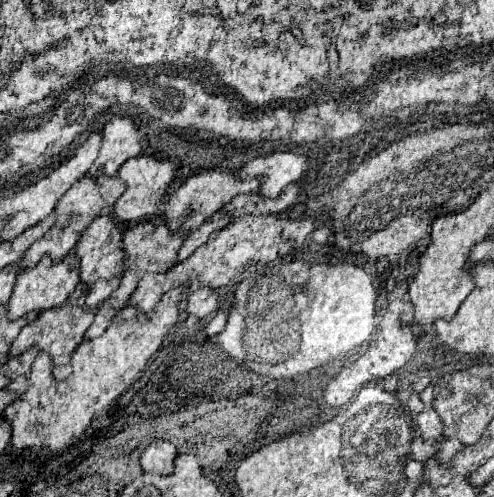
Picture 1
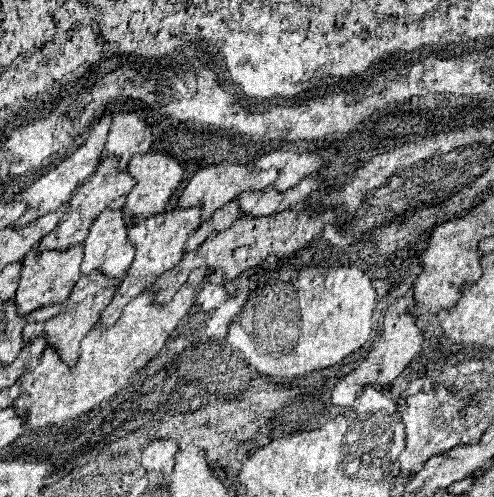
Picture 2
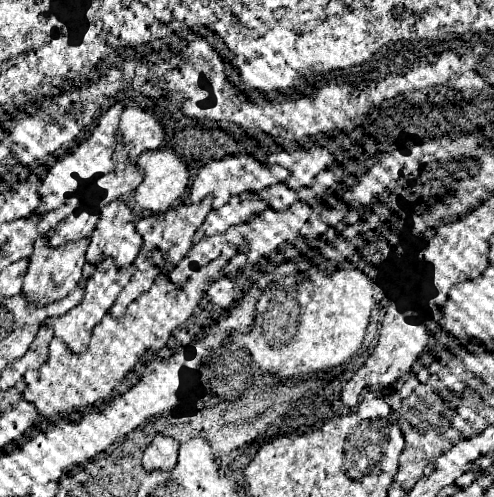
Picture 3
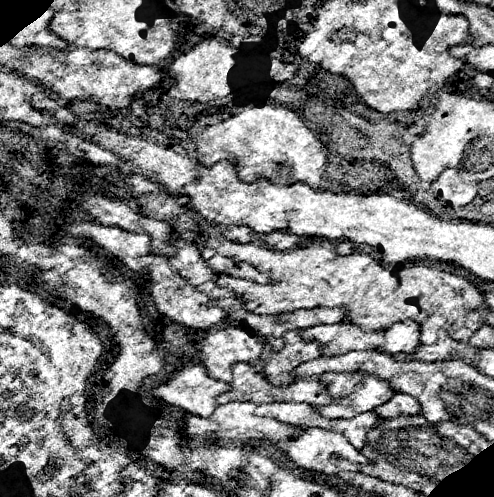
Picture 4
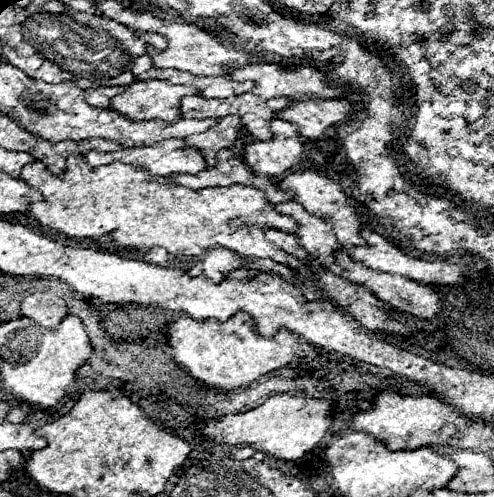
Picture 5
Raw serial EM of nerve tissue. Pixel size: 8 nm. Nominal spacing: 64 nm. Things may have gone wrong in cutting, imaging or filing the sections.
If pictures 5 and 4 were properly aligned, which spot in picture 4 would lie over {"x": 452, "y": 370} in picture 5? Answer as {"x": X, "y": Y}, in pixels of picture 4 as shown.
{"x": 42, "y": 127}

